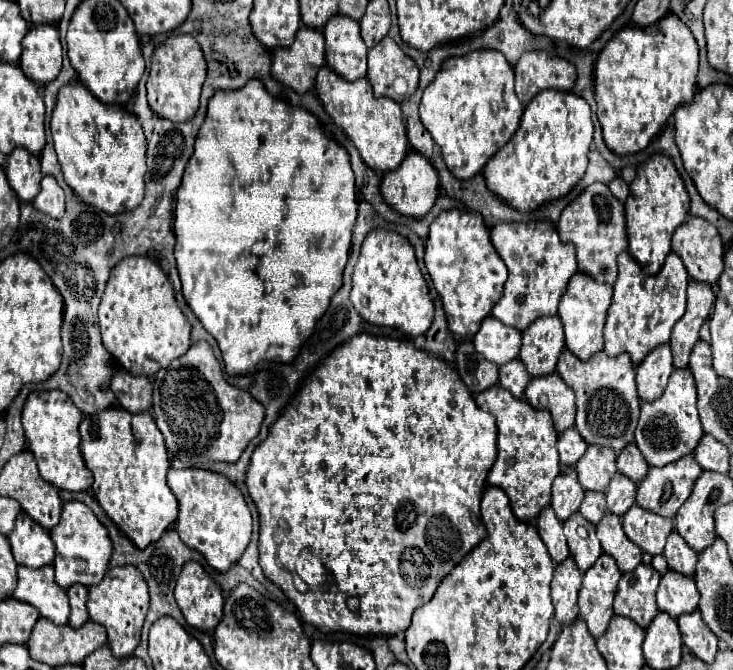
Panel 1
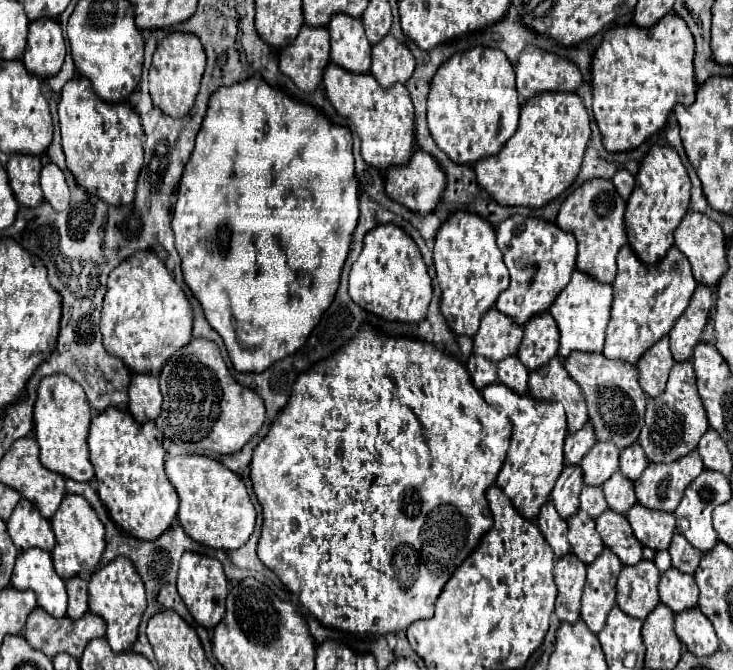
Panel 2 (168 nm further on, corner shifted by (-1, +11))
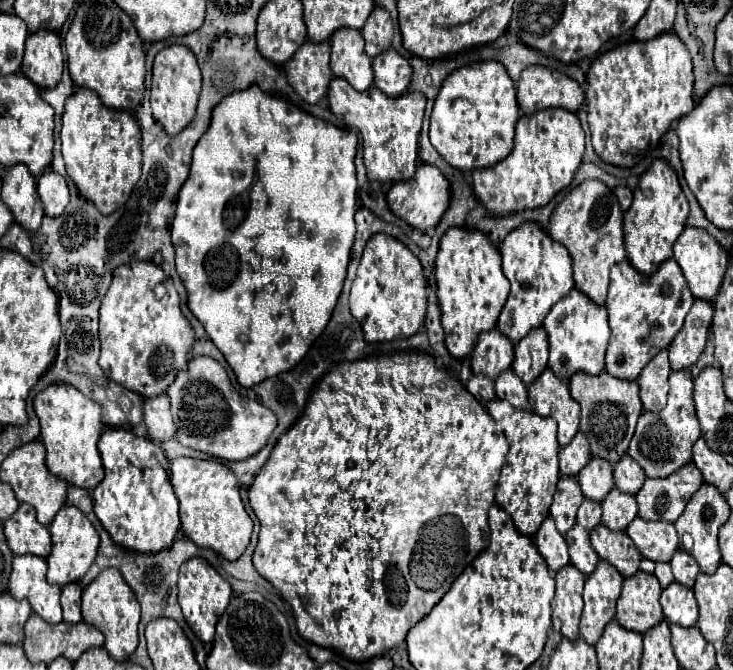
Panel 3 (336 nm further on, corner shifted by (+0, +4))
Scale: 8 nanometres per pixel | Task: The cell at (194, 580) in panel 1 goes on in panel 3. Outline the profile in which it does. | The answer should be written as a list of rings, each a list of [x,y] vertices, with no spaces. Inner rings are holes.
[[[191,558],[181,566],[179,572],[179,604],[183,610],[183,616],[195,636],[201,642],[213,642],[215,638],[215,626],[219,618],[223,616],[229,600],[231,600],[231,586],[229,582],[203,558]]]

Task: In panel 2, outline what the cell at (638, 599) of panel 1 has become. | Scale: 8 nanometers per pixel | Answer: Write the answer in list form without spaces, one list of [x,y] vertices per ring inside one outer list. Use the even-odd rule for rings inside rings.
[[[642,559],[632,567],[622,567],[616,583],[616,605],[624,613],[644,621],[660,603],[658,581],[660,571],[652,561]]]

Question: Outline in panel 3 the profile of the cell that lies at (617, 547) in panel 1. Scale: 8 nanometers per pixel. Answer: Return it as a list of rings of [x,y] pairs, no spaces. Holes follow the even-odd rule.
[[[599,524],[591,530],[591,544],[599,558],[613,564],[623,578],[629,578],[639,570],[641,554],[623,530],[613,532],[605,524]]]

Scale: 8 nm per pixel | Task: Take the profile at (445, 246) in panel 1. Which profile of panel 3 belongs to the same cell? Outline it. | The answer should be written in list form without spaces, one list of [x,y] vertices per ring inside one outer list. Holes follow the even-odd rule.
[[[449,228],[441,238],[439,254],[435,258],[435,278],[447,352],[453,358],[467,358],[473,352],[479,334],[495,328],[497,316],[505,306],[505,296],[509,294],[509,282],[501,272],[501,254],[487,236],[481,236],[481,232]]]

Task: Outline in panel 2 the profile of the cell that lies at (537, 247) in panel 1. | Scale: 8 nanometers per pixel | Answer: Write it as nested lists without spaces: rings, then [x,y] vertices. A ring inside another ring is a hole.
[[[512,215],[500,223],[496,241],[510,271],[510,285],[500,293],[496,309],[524,325],[536,313],[548,311],[558,293],[570,283],[576,269],[576,241],[572,233],[564,233],[550,221],[522,215]]]

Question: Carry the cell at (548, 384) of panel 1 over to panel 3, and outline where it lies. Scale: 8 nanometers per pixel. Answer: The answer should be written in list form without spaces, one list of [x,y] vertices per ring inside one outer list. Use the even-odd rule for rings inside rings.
[[[549,368],[529,386],[531,410],[539,416],[551,416],[557,422],[557,442],[563,448],[579,430],[579,406]]]

